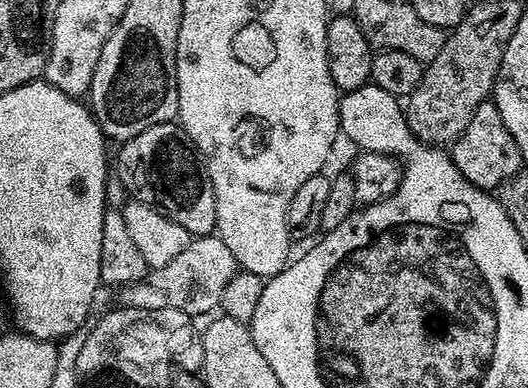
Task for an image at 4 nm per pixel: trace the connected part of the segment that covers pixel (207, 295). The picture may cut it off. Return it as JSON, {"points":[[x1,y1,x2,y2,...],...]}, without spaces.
{"points":[[217,234,195,236,168,266,150,270,142,280,123,287,121,303,140,310,180,310,191,318,199,318,205,312,213,313,221,305,224,286,228,286,237,271,239,266,236,258,232,258,232,250,224,246]]}

